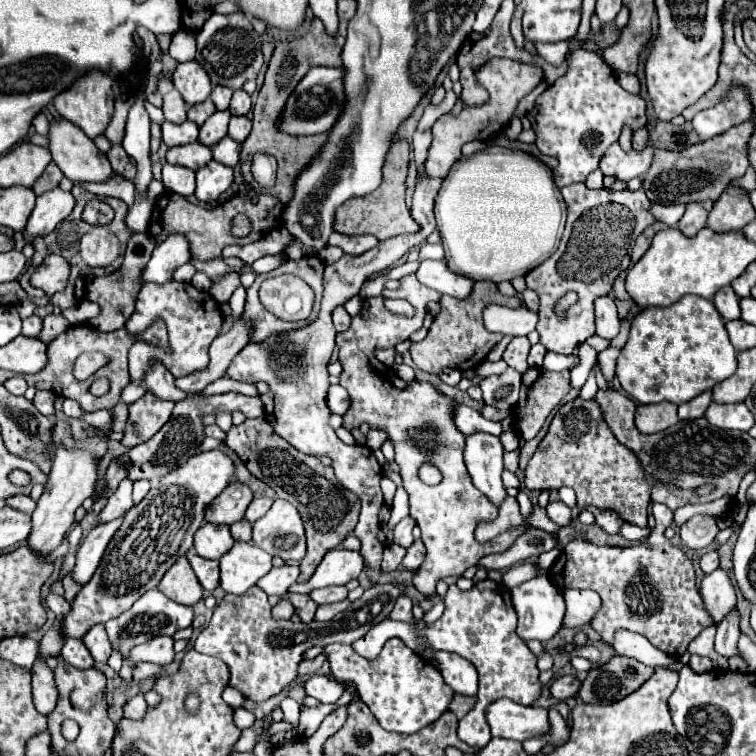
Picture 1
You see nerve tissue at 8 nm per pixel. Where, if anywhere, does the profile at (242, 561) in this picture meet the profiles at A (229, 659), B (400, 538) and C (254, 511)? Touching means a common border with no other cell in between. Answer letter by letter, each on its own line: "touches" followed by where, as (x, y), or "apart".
A: touches (242, 593)
B: apart
C: apart

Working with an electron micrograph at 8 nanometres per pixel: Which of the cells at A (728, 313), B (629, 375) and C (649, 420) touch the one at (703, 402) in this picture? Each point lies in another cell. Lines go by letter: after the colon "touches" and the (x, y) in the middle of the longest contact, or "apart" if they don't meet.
A: apart
B: touches (694, 397)
C: touches (677, 412)

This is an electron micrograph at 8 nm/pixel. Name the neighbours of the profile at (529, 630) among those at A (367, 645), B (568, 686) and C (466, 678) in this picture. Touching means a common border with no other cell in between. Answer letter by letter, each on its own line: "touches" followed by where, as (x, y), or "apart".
A: touches (516, 617)
B: apart
C: apart

